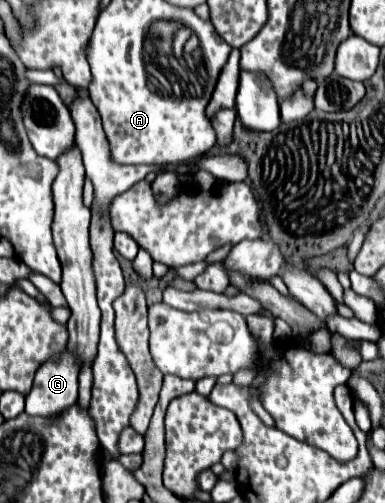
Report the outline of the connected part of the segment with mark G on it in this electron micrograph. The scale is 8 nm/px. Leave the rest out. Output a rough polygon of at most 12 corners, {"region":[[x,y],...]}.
{"region":[[78,360],[44,364],[26,396],[32,416],[60,416],[78,398]]}

